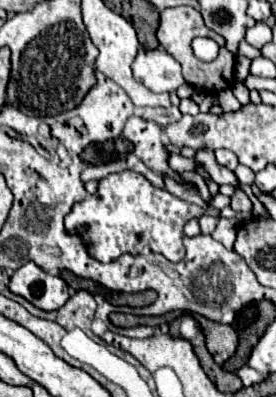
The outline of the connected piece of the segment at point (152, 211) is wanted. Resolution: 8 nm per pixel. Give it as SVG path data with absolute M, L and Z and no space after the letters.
M125 170L119 174L111 174L99 182L99 190L87 200L79 202L71 214L65 218L65 228L69 232L81 230L81 236L91 252L99 262L111 262L119 258L123 252L141 254L143 250L159 252L167 256L171 262L179 262L185 256L183 246L183 226L187 220L201 215L219 218L218 209L203 209L195 204L187 204L181 198L173 196L167 190L153 188L147 184L143 176L137 172Z

